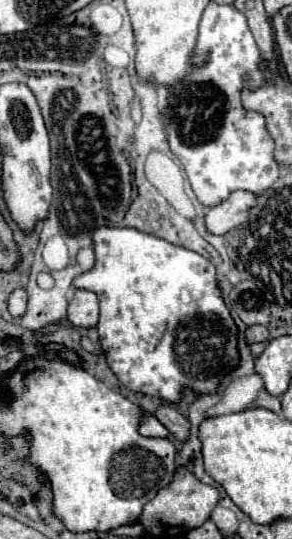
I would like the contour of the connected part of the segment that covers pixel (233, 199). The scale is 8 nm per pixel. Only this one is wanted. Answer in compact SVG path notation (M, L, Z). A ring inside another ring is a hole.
M234 191L224 203L210 207L206 215L206 227L214 235L224 235L230 229L248 221L250 209L256 205L258 195L252 191Z

